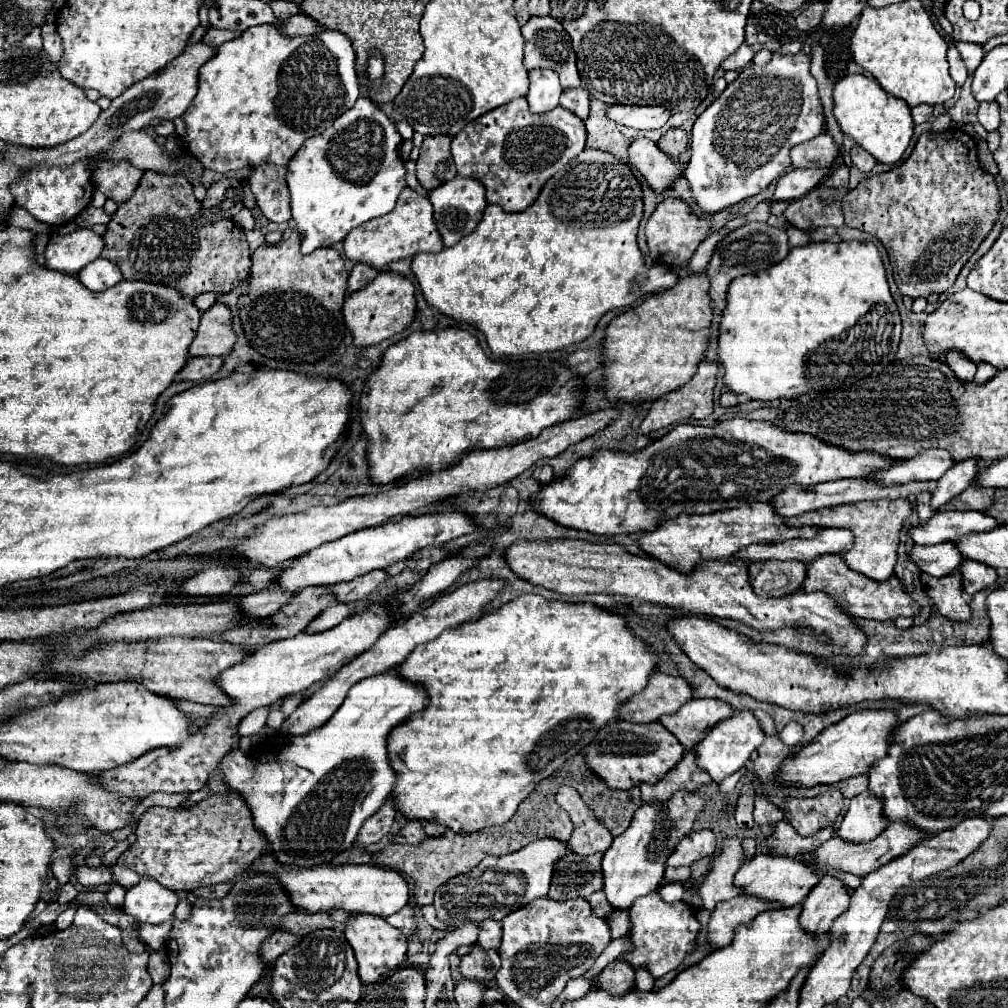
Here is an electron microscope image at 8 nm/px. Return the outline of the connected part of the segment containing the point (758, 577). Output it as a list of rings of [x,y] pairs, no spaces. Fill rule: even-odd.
[[[756,561],[750,563],[752,587],[760,597],[784,597],[798,589],[806,579],[802,561]]]

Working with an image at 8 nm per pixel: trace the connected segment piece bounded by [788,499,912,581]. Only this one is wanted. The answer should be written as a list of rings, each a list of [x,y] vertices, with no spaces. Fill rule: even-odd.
[[[878,499],[878,501],[858,501],[850,505],[836,505],[812,513],[804,513],[798,517],[788,519],[788,525],[802,527],[802,525],[820,525],[820,527],[844,527],[850,529],[856,537],[856,543],[850,551],[844,553],[844,559],[850,569],[856,569],[858,573],[864,573],[866,577],[874,581],[886,581],[894,575],[894,565],[898,557],[898,545],[900,545],[900,531],[904,529],[904,523],[912,515],[910,501],[904,499]]]

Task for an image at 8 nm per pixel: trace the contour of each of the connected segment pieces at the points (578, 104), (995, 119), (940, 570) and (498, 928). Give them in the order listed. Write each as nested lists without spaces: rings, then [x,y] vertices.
[[[584,87],[578,89],[568,89],[562,93],[560,97],[560,107],[572,111],[576,117],[580,117],[582,121],[588,117],[588,103],[590,103],[590,93]]]
[[[986,101],[980,103],[978,107],[978,121],[986,131],[996,131],[1000,125],[1000,107],[996,101]]]
[[[940,543],[932,547],[914,547],[910,551],[912,561],[920,567],[920,571],[934,575],[934,577],[944,577],[948,573],[954,573],[960,569],[964,557],[958,551],[954,543]]]
[[[486,919],[480,923],[480,935],[478,935],[478,943],[484,945],[484,949],[498,949],[500,947],[500,939],[502,939],[502,925],[496,919]]]

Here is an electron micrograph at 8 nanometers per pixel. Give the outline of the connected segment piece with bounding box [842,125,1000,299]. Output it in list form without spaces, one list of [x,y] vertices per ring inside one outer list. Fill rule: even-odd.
[[[956,125],[942,131],[940,135],[924,131],[902,165],[888,173],[878,173],[860,181],[858,187],[848,191],[842,199],[846,225],[878,237],[890,255],[894,281],[900,293],[912,299],[928,297],[930,293],[944,293],[954,285],[964,263],[972,257],[972,253],[992,229],[998,217],[998,209],[1000,193],[996,181],[980,167],[976,141]]]

